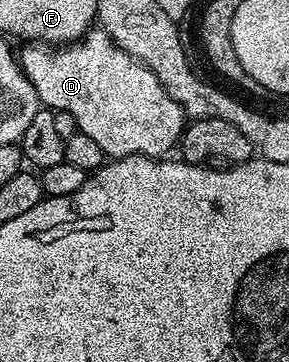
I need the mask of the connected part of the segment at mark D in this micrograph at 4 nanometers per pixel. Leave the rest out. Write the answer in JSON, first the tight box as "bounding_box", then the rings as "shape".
{"bounding_box":[19,29,187,159],"shape":[[[91,29],[89,30],[81,39],[77,42],[68,45],[25,45],[22,51],[19,51],[19,62],[23,73],[31,81],[31,85],[35,89],[38,100],[46,108],[52,109],[53,111],[66,111],[71,113],[71,117],[75,117],[77,122],[77,130],[87,133],[87,137],[92,137],[92,139],[97,142],[99,149],[103,149],[103,153],[106,157],[112,157],[113,159],[122,159],[128,155],[151,155],[154,157],[165,157],[170,154],[169,151],[178,146],[179,140],[181,138],[181,132],[185,130],[187,126],[187,116],[185,110],[176,103],[167,93],[167,89],[163,87],[159,79],[156,77],[155,73],[135,58],[134,56],[129,56],[126,52],[122,51],[117,47],[115,41],[102,29]]]}

